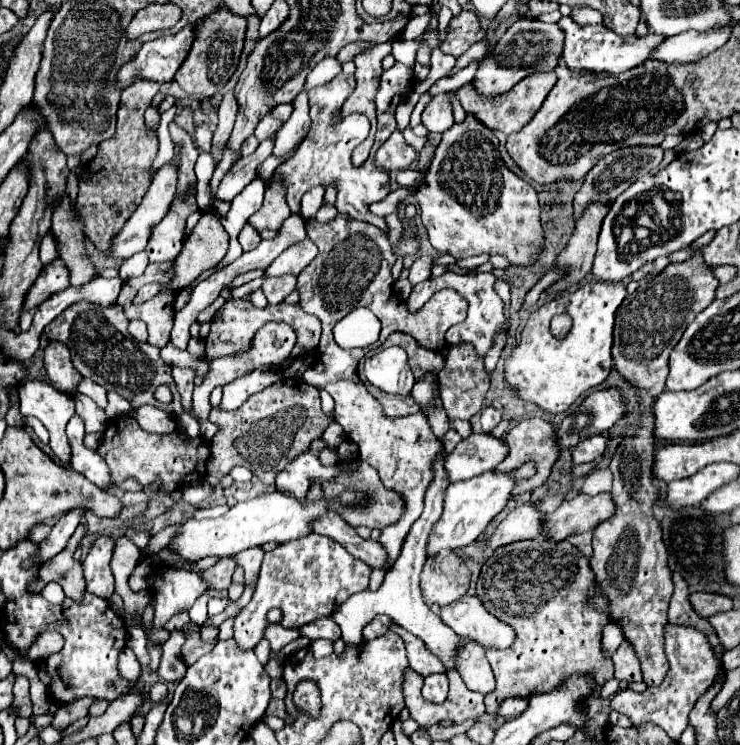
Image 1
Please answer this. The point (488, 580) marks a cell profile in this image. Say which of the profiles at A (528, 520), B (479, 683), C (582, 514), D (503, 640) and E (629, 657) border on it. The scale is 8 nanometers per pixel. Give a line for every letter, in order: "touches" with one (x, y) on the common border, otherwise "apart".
A: touches (515, 541)
B: touches (491, 671)
C: touches (553, 539)
D: touches (501, 621)
E: touches (613, 666)

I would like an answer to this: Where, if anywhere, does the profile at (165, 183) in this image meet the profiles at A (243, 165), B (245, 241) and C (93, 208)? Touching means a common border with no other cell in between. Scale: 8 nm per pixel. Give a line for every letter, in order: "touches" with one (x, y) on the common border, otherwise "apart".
A: apart
B: apart
C: touches (131, 214)

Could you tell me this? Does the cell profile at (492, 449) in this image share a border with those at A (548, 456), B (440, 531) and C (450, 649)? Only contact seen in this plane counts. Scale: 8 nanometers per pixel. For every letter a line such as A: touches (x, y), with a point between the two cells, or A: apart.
A: touches (504, 457)
B: touches (471, 477)
C: touches (445, 470)

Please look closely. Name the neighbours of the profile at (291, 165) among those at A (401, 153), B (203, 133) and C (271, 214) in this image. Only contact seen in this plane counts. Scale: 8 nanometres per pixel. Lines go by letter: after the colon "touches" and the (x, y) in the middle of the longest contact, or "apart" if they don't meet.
A: touches (381, 167)
B: apart
C: touches (285, 192)

